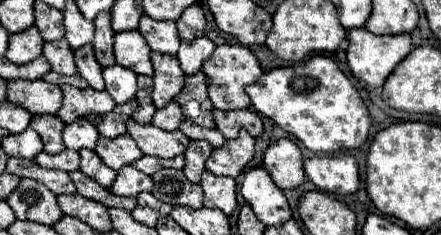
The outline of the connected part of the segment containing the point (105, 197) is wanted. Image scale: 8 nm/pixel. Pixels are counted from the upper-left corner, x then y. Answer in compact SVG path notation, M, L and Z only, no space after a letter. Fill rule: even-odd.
M72 171L70 179L74 181L80 195L84 195L86 199L98 201L106 207L120 207L120 209L132 211L136 205L136 197L118 197L118 195L110 193L108 189L104 189L102 185L98 185L94 179L86 177L86 173L82 173L82 171Z

